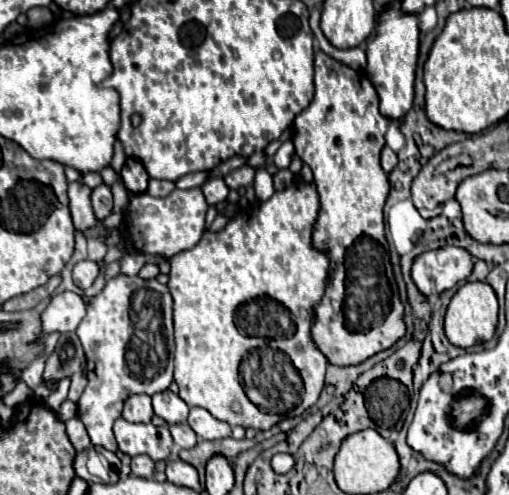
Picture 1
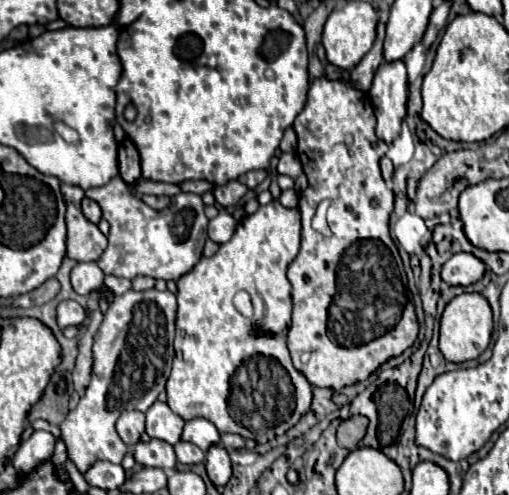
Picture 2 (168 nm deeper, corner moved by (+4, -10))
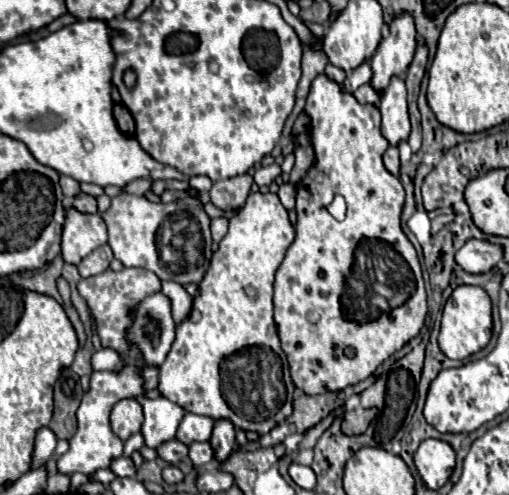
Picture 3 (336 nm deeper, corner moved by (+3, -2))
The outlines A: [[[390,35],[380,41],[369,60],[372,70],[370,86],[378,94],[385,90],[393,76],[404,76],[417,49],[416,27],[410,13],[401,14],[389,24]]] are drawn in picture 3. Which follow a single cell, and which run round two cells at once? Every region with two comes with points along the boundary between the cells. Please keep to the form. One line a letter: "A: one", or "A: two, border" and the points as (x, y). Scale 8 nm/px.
A: one

